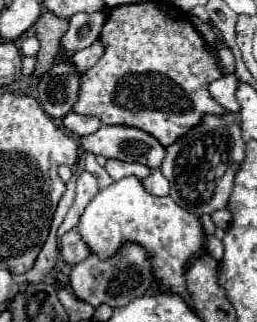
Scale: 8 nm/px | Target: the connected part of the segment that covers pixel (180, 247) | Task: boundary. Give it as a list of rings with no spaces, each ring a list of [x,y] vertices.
[[[135,176],[113,182],[111,186],[97,192],[97,196],[87,204],[77,232],[83,236],[85,244],[91,248],[99,260],[109,260],[127,242],[135,242],[145,248],[151,258],[153,282],[157,282],[159,292],[177,294],[187,304],[191,304],[191,294],[187,292],[187,264],[203,254],[203,226],[197,216],[189,214],[185,208],[177,206],[171,196],[151,196],[145,192],[143,184]]]

